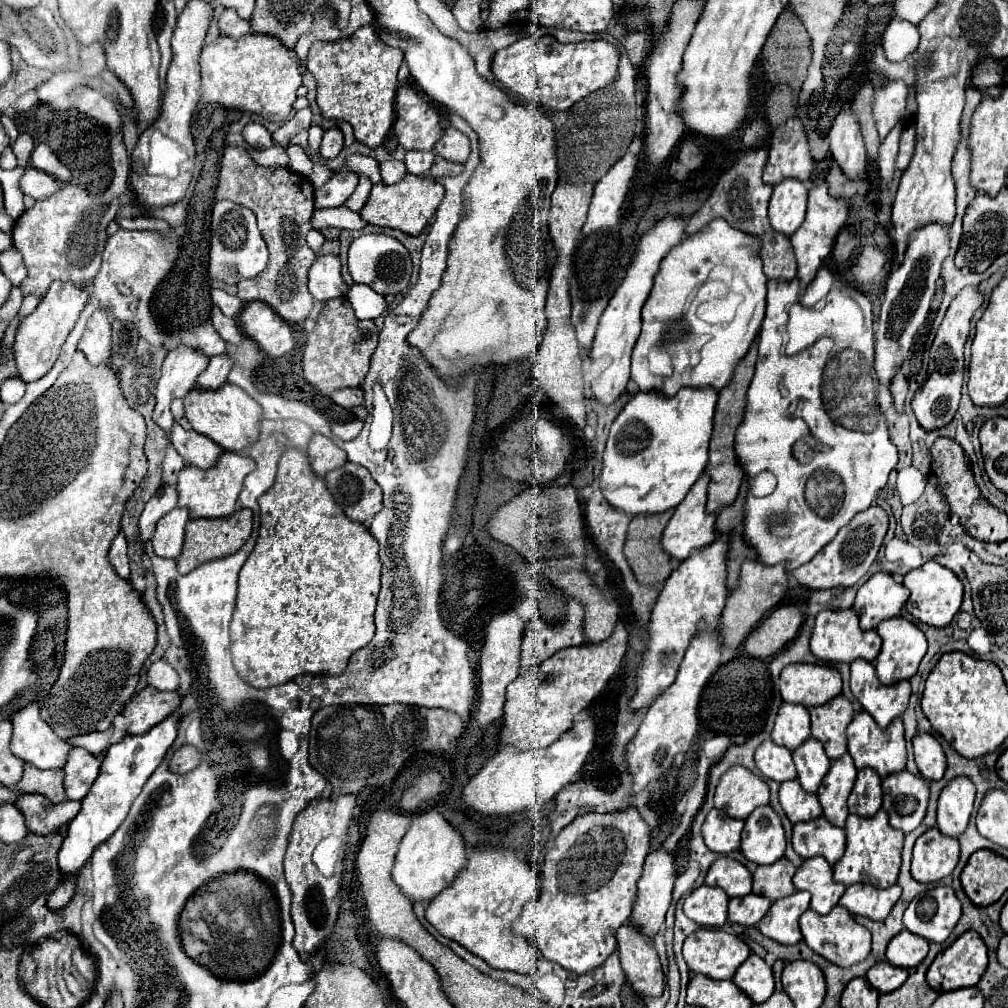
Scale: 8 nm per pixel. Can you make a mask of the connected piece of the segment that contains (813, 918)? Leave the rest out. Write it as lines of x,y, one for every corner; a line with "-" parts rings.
834,907
834,911
830,911
830,915
814,915
814,911
806,911
800,919
800,931
802,931
802,939
804,943
818,955
822,955
824,959
832,961
838,967
852,967
860,961
864,961
870,955
870,933
858,925
852,915
844,909
844,907

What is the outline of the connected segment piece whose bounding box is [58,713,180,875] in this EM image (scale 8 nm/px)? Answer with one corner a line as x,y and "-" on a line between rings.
174,713
168,719
164,719
162,723
158,723
156,727
152,727
148,733
126,735
120,743
112,745
106,751
98,779
94,781
90,793
82,799
82,809
68,825
68,833
64,837
62,849
58,853
58,865
60,865
62,873
76,875
82,869
82,865
86,863
86,859
92,855
92,851
120,827
120,823
126,819
126,815
130,811
132,801
140,795
144,783
154,773
154,769
162,763
170,743
176,739
178,719
180,719
180,715

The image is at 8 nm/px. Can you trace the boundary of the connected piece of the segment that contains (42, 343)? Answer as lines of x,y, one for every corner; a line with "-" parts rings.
54,283
44,295
44,299
40,301
40,305
36,307
36,311
20,323
14,341
14,361
16,361
18,377
24,383
38,381
52,369
68,333
72,331
82,307
86,305
86,299
88,293
84,289
78,289
70,283

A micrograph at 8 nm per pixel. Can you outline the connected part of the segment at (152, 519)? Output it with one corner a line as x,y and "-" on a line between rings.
162,485
160,491
156,491
156,495
146,503
142,515
140,515
140,537
142,541
148,541
154,533
154,527
158,523
158,519
174,509
178,505
178,489
174,485

